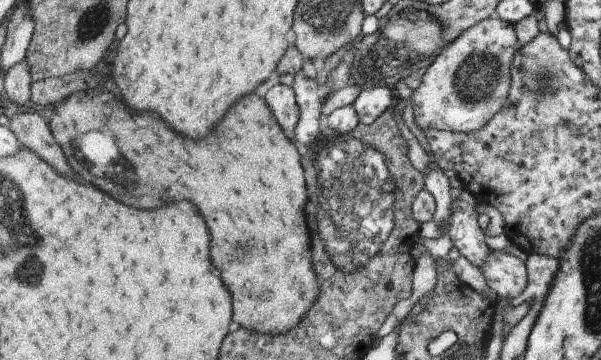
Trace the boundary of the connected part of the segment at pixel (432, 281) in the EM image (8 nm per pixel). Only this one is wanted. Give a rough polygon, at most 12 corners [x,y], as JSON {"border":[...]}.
{"border":[[422,254],[414,262],[412,296],[396,302],[376,334],[384,340],[406,320],[418,300],[436,288],[436,260]]}

